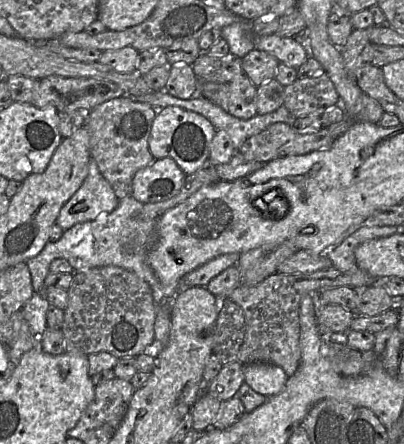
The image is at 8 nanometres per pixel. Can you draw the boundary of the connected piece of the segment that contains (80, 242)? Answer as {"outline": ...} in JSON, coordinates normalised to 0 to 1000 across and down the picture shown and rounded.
{"outline":[[[327,441],[307,444],[277,477],[252,477],[228,498],[193,502],[156,520],[146,541],[119,543],[89,579],[64,590],[84,660],[106,662],[106,640],[124,615],[124,592],[153,581],[181,601],[183,613],[257,599],[324,610],[369,640],[389,687],[411,687],[416,673],[408,671],[408,649],[366,592],[366,572],[381,559],[389,536],[386,493],[347,493],[354,464]]]}

